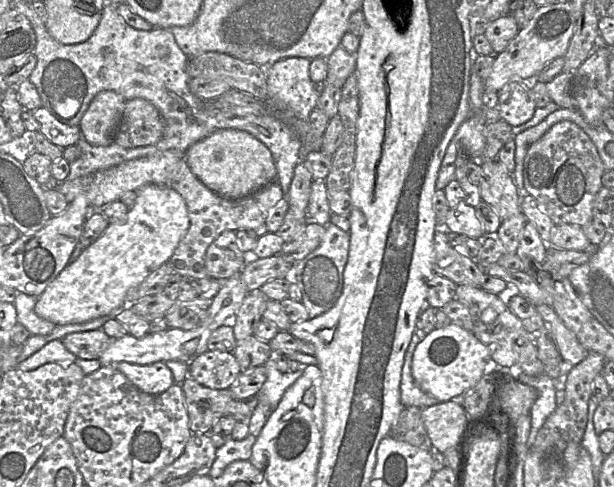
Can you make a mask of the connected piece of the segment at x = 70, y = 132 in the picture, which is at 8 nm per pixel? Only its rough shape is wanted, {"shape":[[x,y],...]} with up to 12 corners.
{"shape":[[42,106],[33,117],[39,131],[61,148],[76,145],[79,126],[59,121]]}

